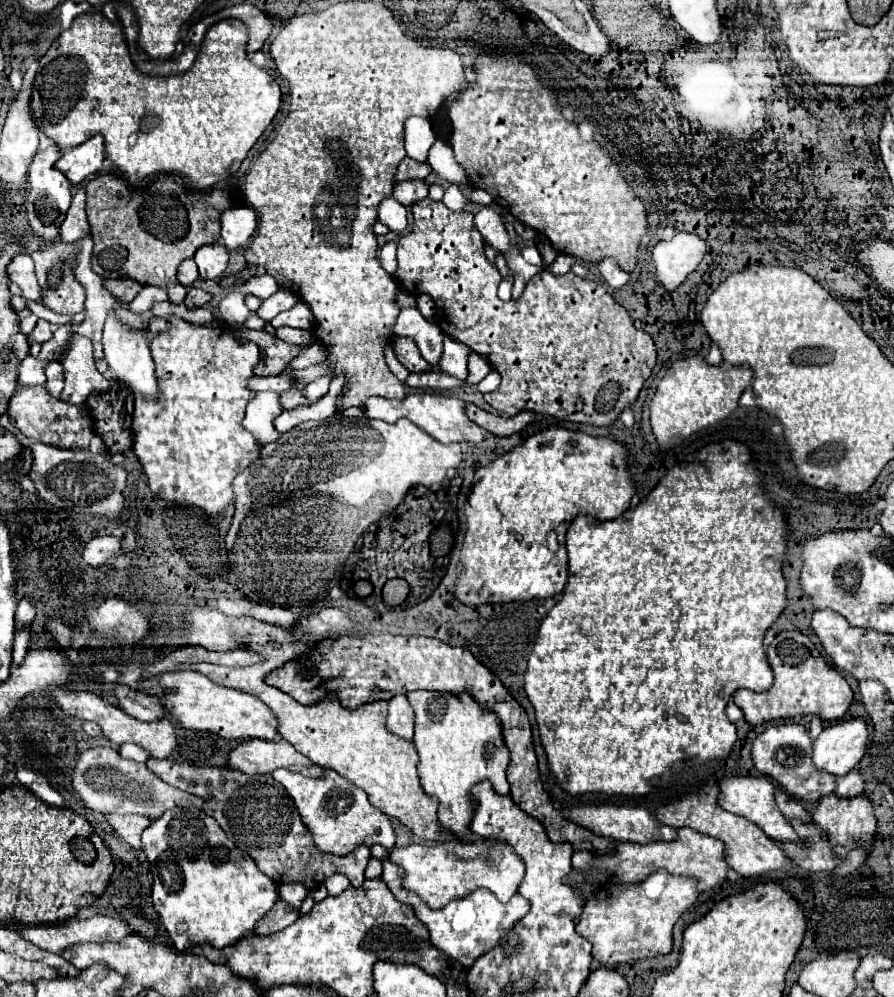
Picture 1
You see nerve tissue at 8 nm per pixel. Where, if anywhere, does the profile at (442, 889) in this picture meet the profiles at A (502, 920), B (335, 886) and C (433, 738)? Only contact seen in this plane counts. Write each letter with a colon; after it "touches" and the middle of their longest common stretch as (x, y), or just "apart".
A: touches (457, 897)
B: apart
C: touches (465, 838)

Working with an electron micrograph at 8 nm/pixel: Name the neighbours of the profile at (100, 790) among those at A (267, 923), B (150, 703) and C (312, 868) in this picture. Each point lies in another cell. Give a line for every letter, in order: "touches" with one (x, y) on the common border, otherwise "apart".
A: apart
B: apart
C: touches (174, 786)

